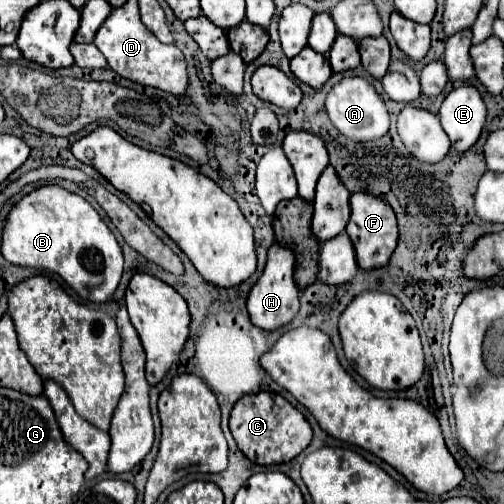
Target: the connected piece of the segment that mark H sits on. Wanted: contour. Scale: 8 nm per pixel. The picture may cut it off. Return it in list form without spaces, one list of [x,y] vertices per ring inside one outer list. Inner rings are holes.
[[[273,243],[267,255],[267,265],[259,281],[253,285],[249,297],[247,297],[247,311],[251,317],[251,323],[257,325],[259,329],[273,331],[283,325],[287,325],[299,311],[299,289],[293,281],[293,265],[295,265],[295,255],[291,249],[281,247],[279,243]]]

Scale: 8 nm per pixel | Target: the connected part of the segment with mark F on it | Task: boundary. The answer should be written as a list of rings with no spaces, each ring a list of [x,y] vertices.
[[[353,193],[347,235],[351,237],[351,243],[353,243],[355,255],[357,255],[357,263],[363,271],[385,267],[397,247],[397,219],[395,219],[393,209],[385,201],[373,197],[373,195]]]

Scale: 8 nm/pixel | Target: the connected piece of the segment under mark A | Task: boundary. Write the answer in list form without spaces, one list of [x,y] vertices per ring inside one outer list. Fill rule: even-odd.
[[[347,77],[341,79],[337,85],[333,85],[333,89],[327,95],[325,109],[329,113],[331,123],[337,127],[337,131],[357,143],[383,137],[389,131],[389,111],[385,109],[385,103],[375,93],[373,85],[361,77]]]

